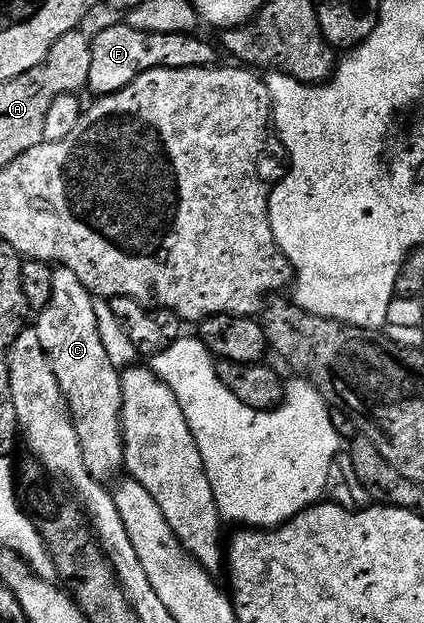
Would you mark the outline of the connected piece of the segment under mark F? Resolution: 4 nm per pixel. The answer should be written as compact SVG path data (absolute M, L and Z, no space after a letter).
M126 25L107 27L99 36L91 39L93 62L89 64L87 87L92 96L112 95L125 89L137 76L158 67L185 69L186 67L209 67L216 62L215 51L198 34L145 33Z

